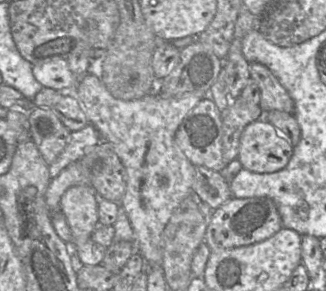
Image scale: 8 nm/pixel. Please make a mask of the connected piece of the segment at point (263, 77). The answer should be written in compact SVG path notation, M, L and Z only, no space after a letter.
M260 63L250 64L250 80L259 87L261 95L259 106L264 115L271 111L294 114L292 98L269 68Z

